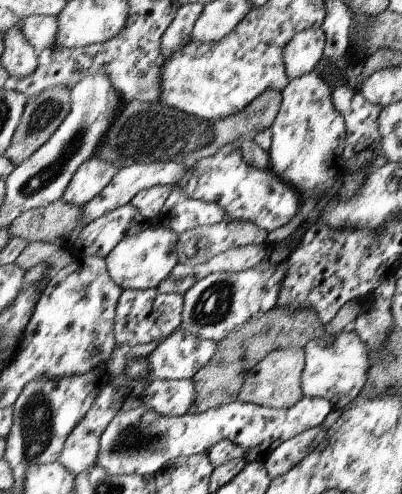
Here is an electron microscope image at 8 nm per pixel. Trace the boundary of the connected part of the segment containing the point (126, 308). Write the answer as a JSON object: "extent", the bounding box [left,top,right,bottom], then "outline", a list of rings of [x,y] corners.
{"extent":[114,289,183,346],"outline":[[[124,289],[117,302],[114,319],[114,336],[117,345],[136,346],[153,340],[163,341],[182,324],[183,295],[160,293],[153,289]]]}

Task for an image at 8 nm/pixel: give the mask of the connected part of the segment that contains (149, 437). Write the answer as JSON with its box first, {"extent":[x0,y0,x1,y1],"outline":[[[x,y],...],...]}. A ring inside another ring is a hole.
{"extent":[97,396,333,477],"outline":[[[304,396],[289,409],[261,407],[236,400],[199,415],[186,412],[179,417],[163,417],[142,404],[128,412],[118,411],[100,437],[97,463],[111,475],[139,474],[148,477],[169,460],[207,453],[217,441],[226,439],[242,446],[242,457],[247,463],[265,460],[269,452],[285,440],[320,427],[333,409],[333,404],[322,397]]]}

